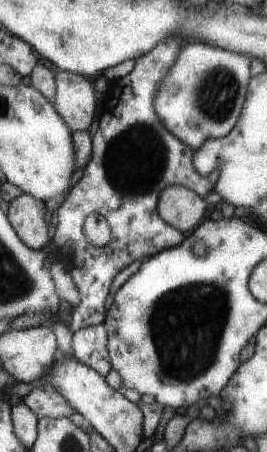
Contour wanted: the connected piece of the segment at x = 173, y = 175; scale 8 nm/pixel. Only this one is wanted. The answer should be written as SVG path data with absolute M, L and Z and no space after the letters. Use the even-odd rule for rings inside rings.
M168 37L165 41L158 43L148 54L137 59L134 68L127 75L110 83L99 128L93 136L92 158L85 166L82 178L71 188L65 200L58 205L58 223L54 240L58 248L66 245L72 247L72 251L64 259L64 264L74 277L81 294L80 304L73 307L71 314L70 328L73 333L84 327L103 323L107 319L106 298L110 296L112 280L114 276L118 276L120 270L138 258L146 260L185 241L187 234L168 224L158 212L162 191L170 185L182 185L193 188L202 198L206 198L217 185L217 181L209 180L198 172L194 164L196 151L180 140L156 113L154 99L157 88L169 74L181 50L182 44ZM93 212L100 212L102 216L106 216L112 227L112 240L106 246L93 245L85 233L86 218Z

